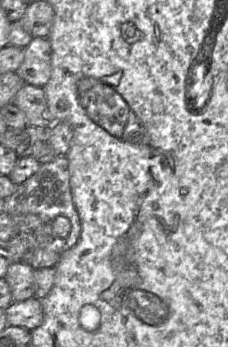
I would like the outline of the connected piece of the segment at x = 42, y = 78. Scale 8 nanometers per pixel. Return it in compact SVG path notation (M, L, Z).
M34 37L24 48L24 60L16 71L26 83L43 87L51 76L51 44L47 37Z

